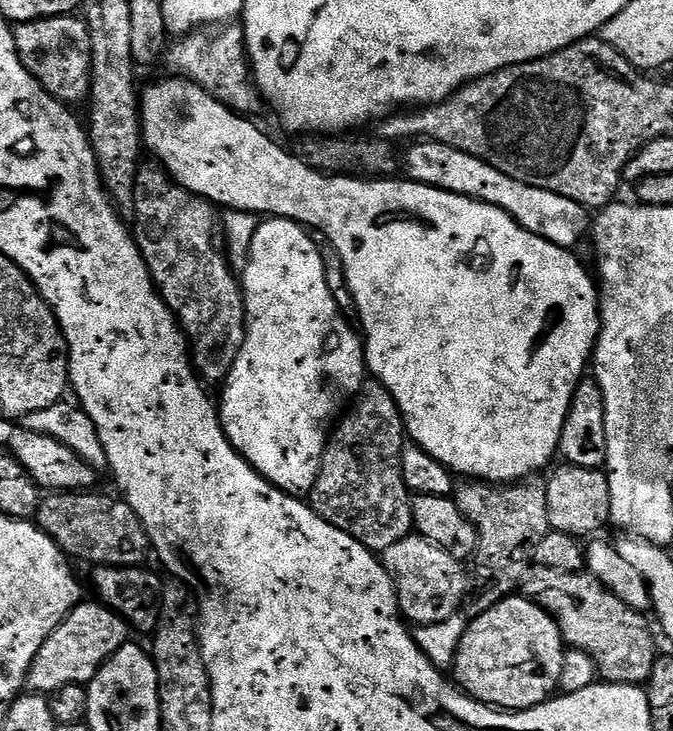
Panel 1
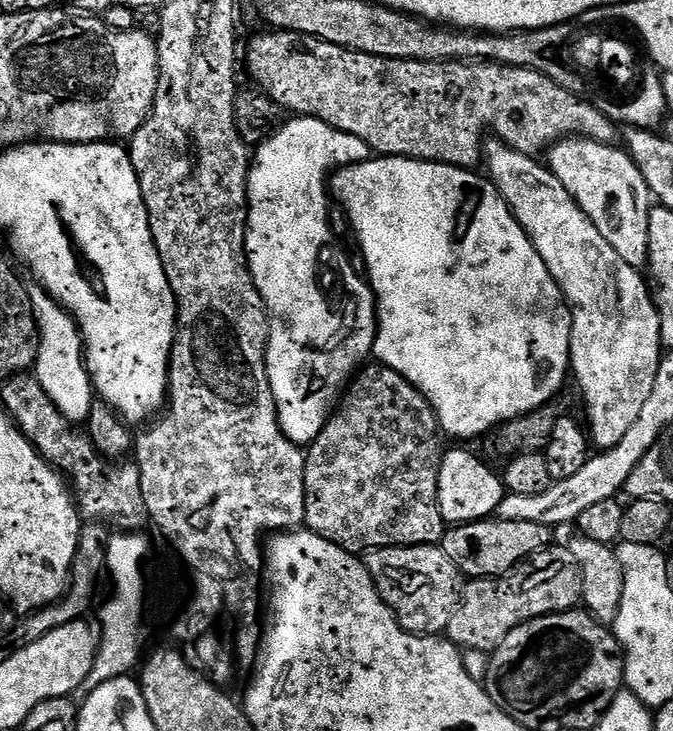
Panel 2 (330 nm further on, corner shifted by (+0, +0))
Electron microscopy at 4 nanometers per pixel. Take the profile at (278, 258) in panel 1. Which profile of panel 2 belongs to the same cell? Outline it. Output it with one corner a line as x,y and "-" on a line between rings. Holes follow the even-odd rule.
296,116
290,120
281,123
274,135
255,149
254,163
248,169
248,233
244,249
248,252
248,269
252,272
256,289
268,307
266,366
278,410
278,422
290,442
310,446
326,426
358,366
365,363
360,352
367,353
376,341
378,320
375,315
365,315
349,324
349,321
337,318
329,311
320,292
316,292
316,284
312,284
312,260
316,260
316,248
322,248
330,240
330,184
326,178
331,177
337,168
369,159
370,149
362,138
354,138
354,134
346,134
313,116

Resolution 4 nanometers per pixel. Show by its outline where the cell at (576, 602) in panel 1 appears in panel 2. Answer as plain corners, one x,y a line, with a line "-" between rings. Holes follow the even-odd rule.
559,546
545,548
542,552
535,552
507,576
476,578
465,583
460,605
454,610
454,618
450,618
446,636
461,649
473,648
491,654
518,626
539,616
575,609
583,595
580,567
572,551

